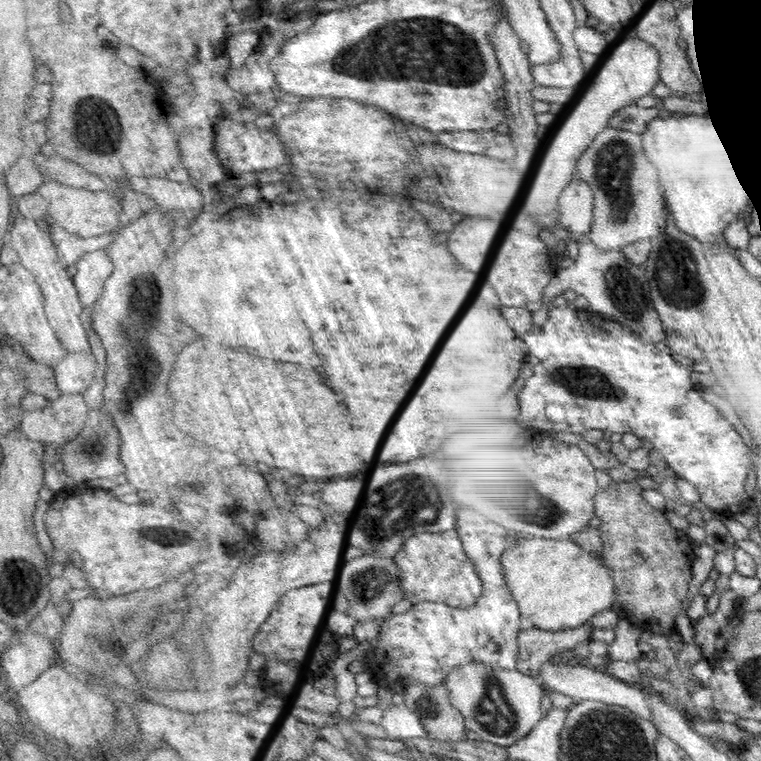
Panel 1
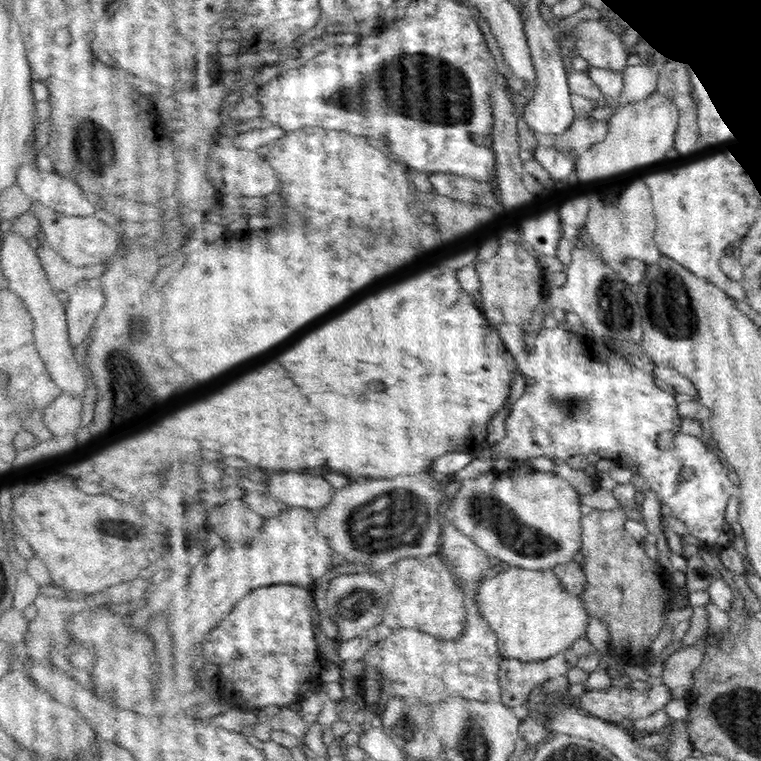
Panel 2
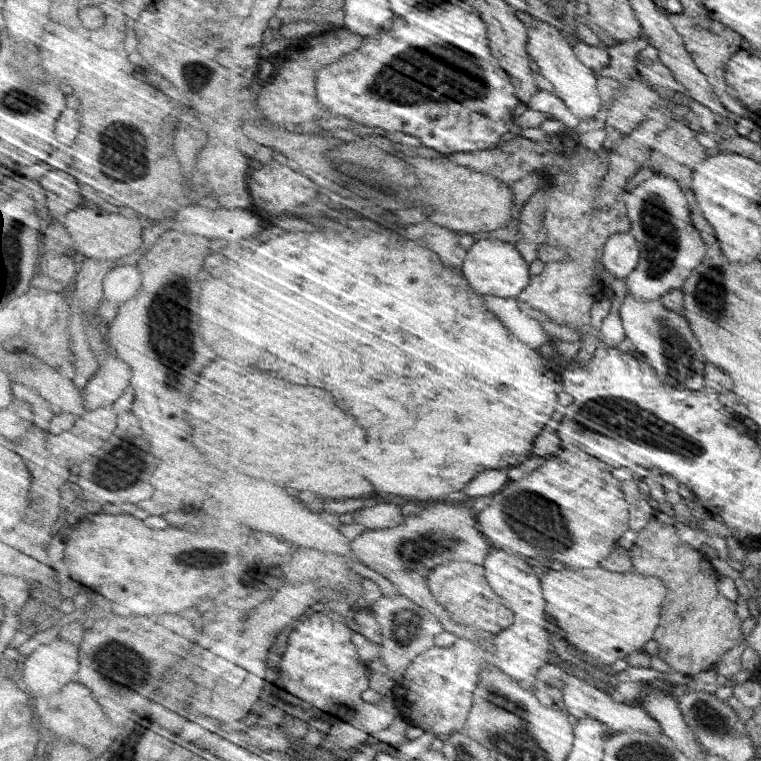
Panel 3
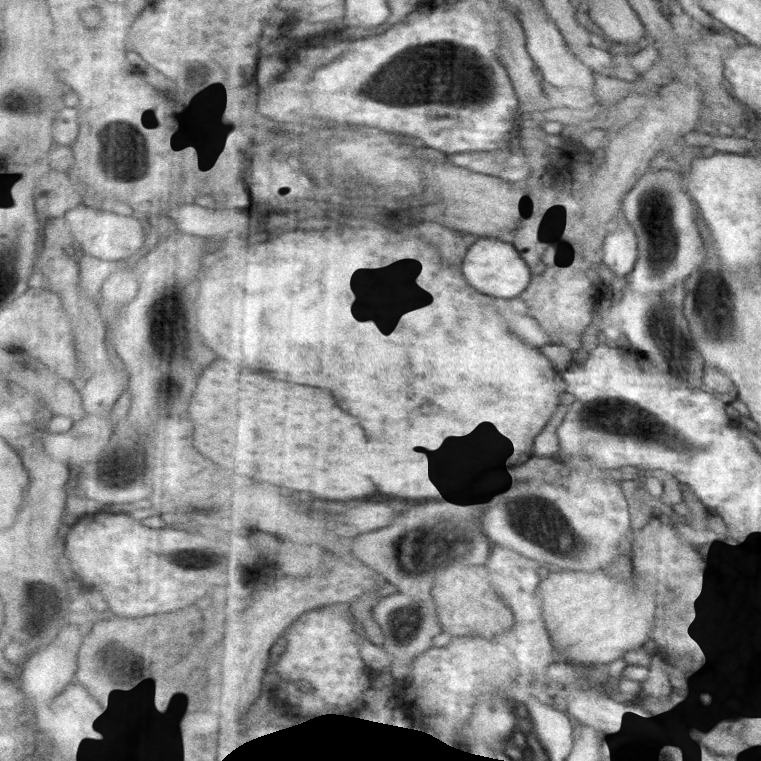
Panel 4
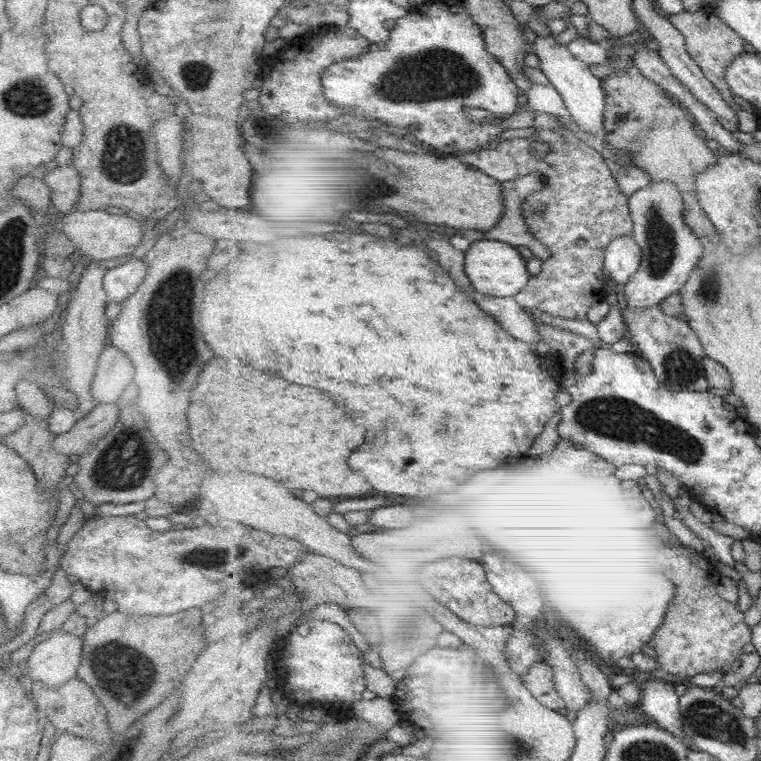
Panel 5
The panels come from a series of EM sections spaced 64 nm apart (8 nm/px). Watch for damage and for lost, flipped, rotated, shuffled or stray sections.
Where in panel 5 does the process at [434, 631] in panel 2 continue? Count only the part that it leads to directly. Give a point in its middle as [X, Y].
[463, 585]

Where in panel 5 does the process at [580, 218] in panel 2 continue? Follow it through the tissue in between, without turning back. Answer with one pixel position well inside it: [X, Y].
[622, 259]

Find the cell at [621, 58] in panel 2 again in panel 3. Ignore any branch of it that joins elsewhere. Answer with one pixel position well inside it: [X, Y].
[610, 7]

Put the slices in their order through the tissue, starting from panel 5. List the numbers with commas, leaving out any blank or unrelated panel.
5, 3, 4, 1, 2

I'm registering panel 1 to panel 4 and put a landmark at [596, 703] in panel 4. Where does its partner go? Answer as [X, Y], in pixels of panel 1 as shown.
[565, 668]

